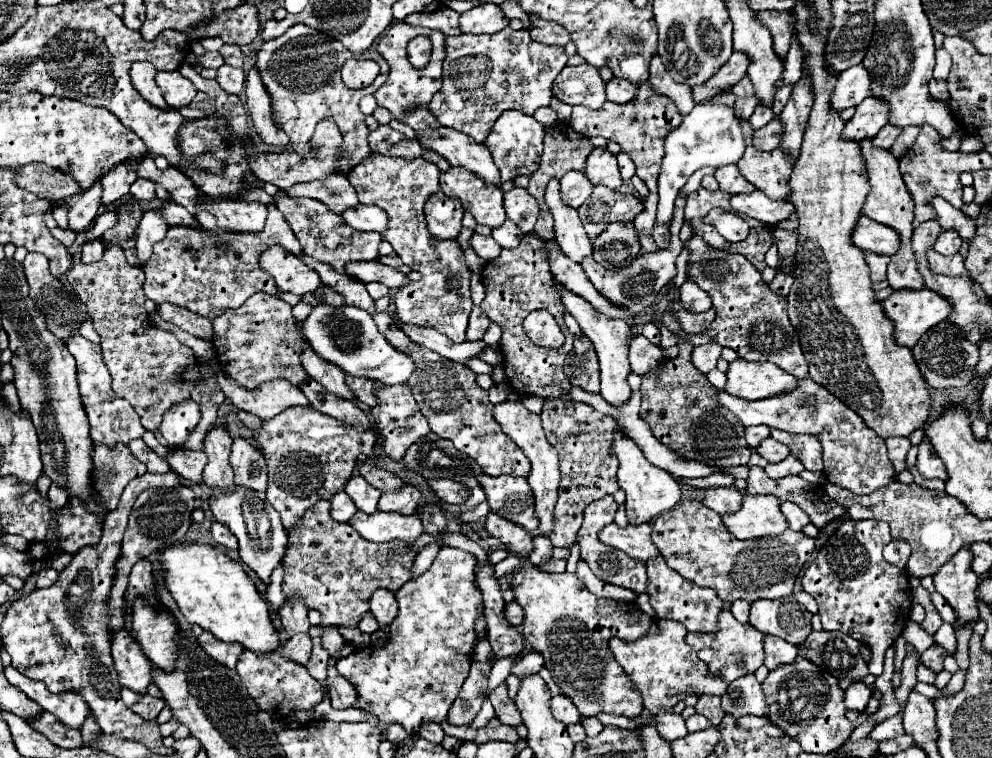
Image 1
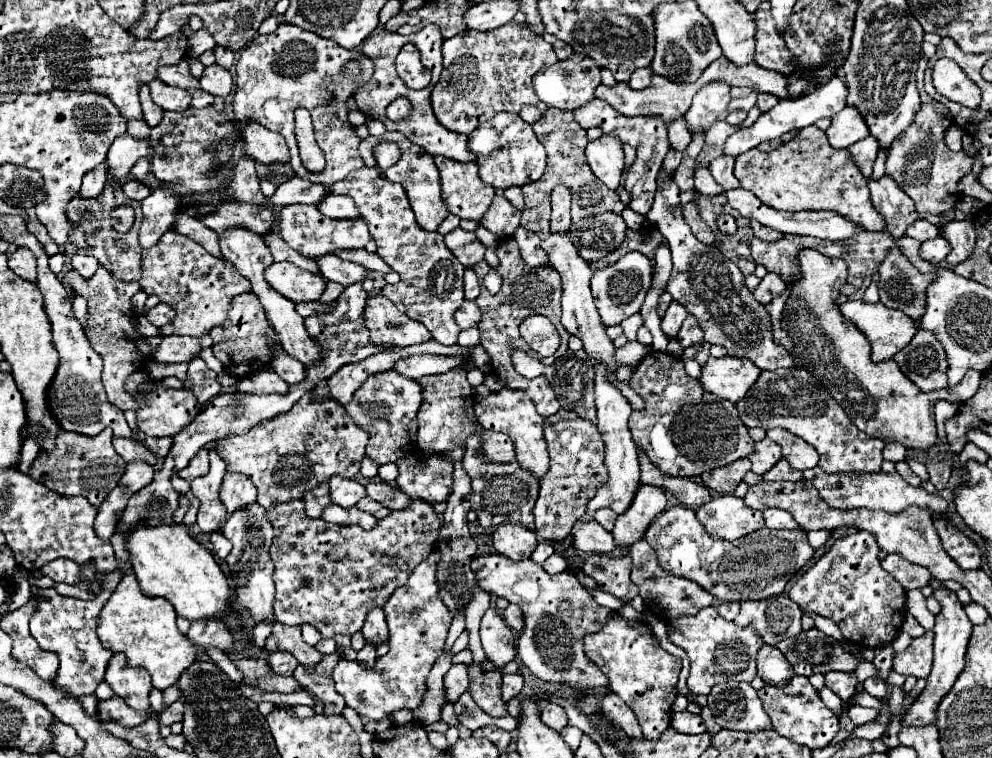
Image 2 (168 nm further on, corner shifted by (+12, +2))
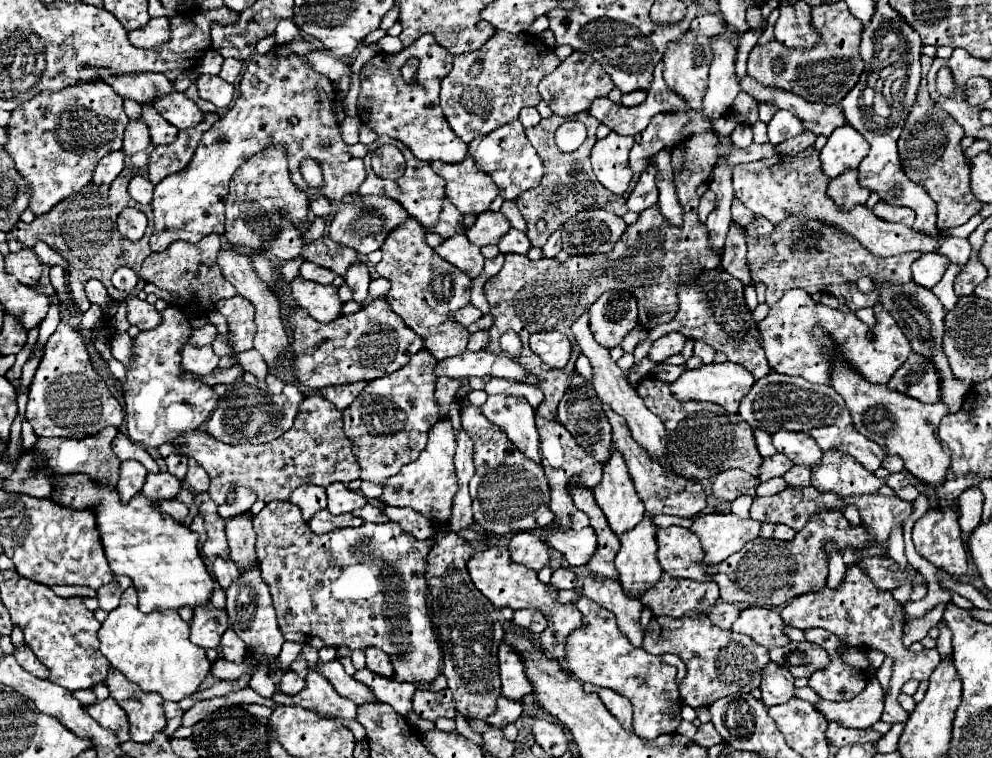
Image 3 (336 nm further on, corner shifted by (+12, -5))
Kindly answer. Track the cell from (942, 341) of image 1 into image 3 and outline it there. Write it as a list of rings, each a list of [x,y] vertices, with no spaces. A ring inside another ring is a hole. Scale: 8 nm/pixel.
[[[912,353],[910,359],[888,381],[892,391],[904,393],[922,403],[940,401],[940,379],[928,359]]]

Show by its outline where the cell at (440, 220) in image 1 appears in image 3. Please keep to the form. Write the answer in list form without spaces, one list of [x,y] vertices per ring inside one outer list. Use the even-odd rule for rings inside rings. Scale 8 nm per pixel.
[[[384,135],[384,137],[378,137],[374,143],[392,143],[392,145],[396,145],[396,147],[404,153],[404,157],[406,157],[406,173],[404,173],[398,181],[380,179],[380,177],[372,171],[372,167],[370,167],[370,155],[368,155],[368,157],[364,159],[368,177],[366,177],[366,181],[360,185],[358,193],[360,193],[360,195],[386,195],[386,197],[392,197],[394,201],[398,201],[400,205],[404,205],[404,209],[406,209],[418,223],[422,223],[426,229],[432,229],[432,225],[436,225],[436,221],[438,221],[438,215],[440,215],[440,209],[442,209],[442,201],[444,201],[444,179],[432,171],[430,163],[416,159],[416,157],[412,155],[412,151],[410,151],[404,143],[400,143],[400,141],[396,141],[396,139],[390,139],[390,137],[386,137],[386,135]]]

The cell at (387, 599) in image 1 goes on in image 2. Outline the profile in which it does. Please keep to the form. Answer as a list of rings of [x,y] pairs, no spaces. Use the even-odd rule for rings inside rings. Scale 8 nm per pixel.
[[[376,606],[376,608],[372,608],[368,612],[362,634],[364,634],[364,638],[368,642],[372,642],[376,646],[388,640],[388,628],[386,628],[386,620],[384,620],[384,610],[380,606]]]

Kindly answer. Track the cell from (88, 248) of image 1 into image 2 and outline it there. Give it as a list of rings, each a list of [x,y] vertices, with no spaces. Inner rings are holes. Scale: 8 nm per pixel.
[[[78,254],[72,256],[72,268],[78,270],[82,278],[94,276],[94,272],[96,272],[98,266],[100,266],[100,264],[98,264],[96,258],[92,258],[92,256],[78,256]]]

